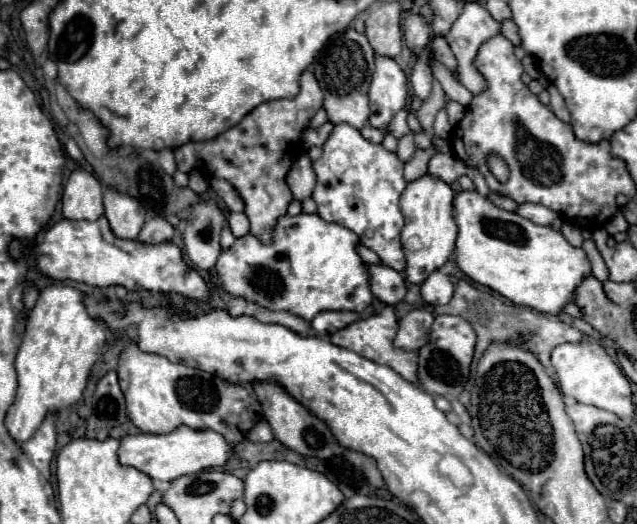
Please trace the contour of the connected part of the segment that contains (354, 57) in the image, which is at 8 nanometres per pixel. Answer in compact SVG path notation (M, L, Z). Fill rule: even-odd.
M353 28L345 30L343 34L333 36L327 42L327 46L319 52L311 70L317 76L317 82L323 90L323 96L325 96L323 106L333 124L345 122L345 124L351 124L353 128L361 130L365 126L365 122L369 120L367 92L369 92L369 84L371 84L371 74L375 68L373 62L375 62L375 54L373 54L373 48L369 46L365 34L359 34Z

